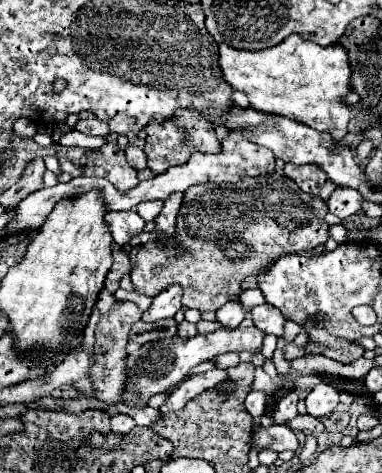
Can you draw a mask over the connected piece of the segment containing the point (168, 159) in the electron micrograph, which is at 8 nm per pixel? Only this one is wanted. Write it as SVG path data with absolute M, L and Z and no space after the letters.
M193 113L192 119L182 119L182 117L172 117L166 123L150 123L146 127L146 145L144 151L148 155L148 167L160 175L172 165L182 165L190 159L192 153L218 153L220 151L220 141L216 137L214 125L199 113Z

